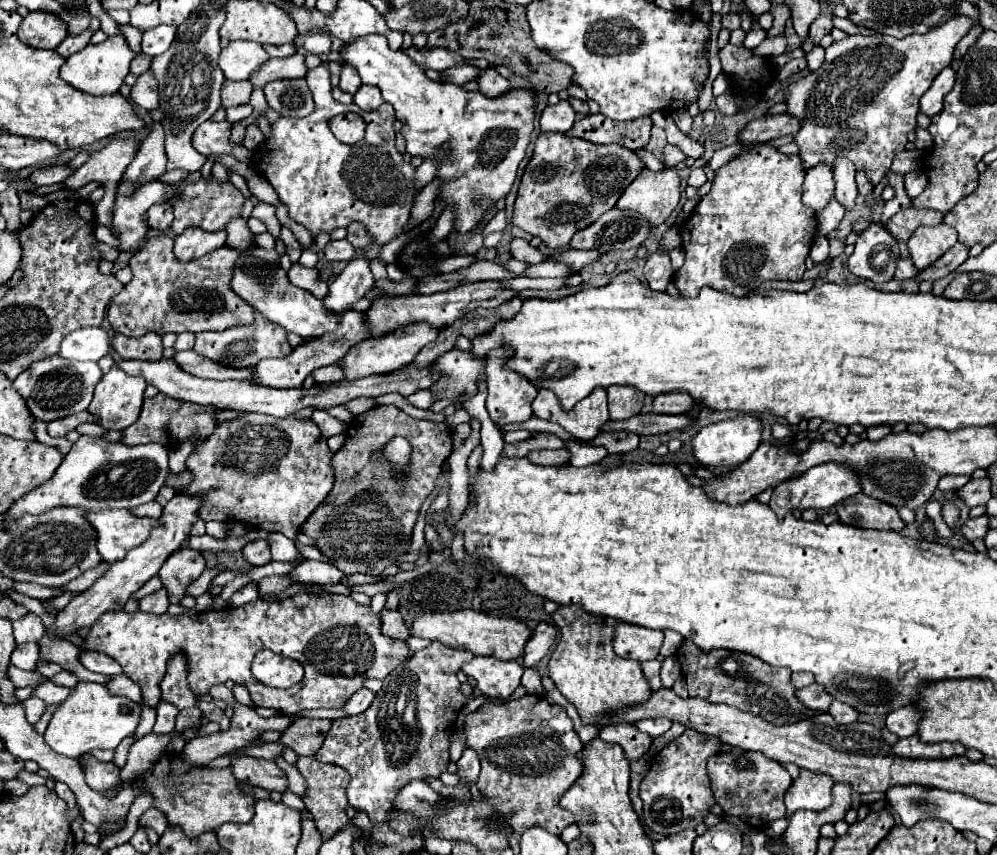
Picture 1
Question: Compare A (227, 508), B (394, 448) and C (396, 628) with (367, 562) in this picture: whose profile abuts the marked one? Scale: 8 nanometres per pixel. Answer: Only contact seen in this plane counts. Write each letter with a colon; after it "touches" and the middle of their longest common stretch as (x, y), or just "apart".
A: touches (328, 495)
B: touches (406, 441)
C: apart

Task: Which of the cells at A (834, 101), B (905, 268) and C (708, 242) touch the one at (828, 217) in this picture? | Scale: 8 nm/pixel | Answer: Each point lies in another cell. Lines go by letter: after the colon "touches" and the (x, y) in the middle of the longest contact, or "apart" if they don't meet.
A: apart
B: apart
C: touches (817, 224)

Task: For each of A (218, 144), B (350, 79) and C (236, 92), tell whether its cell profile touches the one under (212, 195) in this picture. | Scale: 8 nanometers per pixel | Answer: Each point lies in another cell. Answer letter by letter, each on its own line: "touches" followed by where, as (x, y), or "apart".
A: apart
B: apart
C: apart

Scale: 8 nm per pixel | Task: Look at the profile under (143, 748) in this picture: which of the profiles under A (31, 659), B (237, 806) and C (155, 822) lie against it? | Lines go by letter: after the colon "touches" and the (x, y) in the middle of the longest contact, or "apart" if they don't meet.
A: apart
B: touches (151, 765)
C: apart

